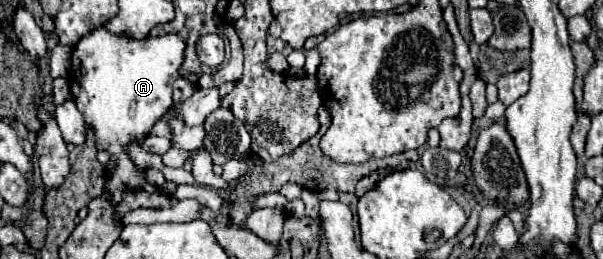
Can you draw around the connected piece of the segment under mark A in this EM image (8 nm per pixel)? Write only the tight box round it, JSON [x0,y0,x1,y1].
[68,27,184,221]

